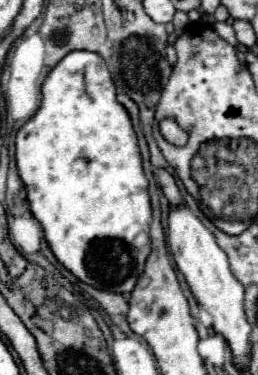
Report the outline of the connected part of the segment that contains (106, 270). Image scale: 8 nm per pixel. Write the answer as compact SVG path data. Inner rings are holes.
M84 50L70 52L44 78L40 108L16 134L16 164L28 192L30 212L44 226L46 240L58 262L78 280L98 290L132 292L150 254L150 244L134 244L134 238L140 232L150 232L152 208L138 138L126 108L116 100L112 76L100 56Z

